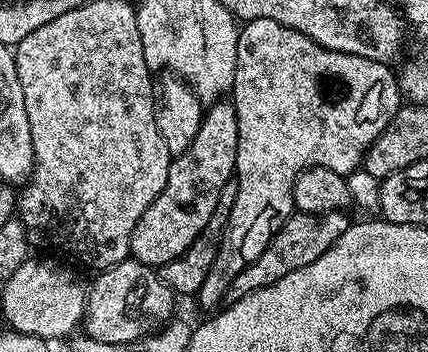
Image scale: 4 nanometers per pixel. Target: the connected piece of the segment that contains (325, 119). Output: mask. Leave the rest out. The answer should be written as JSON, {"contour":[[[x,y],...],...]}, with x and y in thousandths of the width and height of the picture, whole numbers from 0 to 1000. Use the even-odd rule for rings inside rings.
{"contour":[[[586,54],[556,85],[540,290],[558,355],[549,489],[558,548],[549,548],[549,582],[516,668],[502,741],[456,841],[456,858],[479,889],[505,886],[526,861],[540,798],[600,739],[643,662],[685,614],[685,528],[703,494],[729,474],[752,474],[811,500],[850,466],[857,423],[914,355],[914,332],[942,298],[932,224],[918,196],[904,179],[764,139],[727,116],[727,105],[652,71],[652,60]]]}

